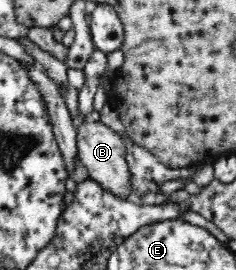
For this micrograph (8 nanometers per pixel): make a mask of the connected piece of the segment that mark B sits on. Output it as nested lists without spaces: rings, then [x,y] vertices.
[[[99,121],[84,122],[77,128],[77,154],[82,164],[87,168],[89,178],[96,181],[104,190],[114,197],[126,199],[132,192],[132,174],[126,160],[125,140],[109,126]]]

